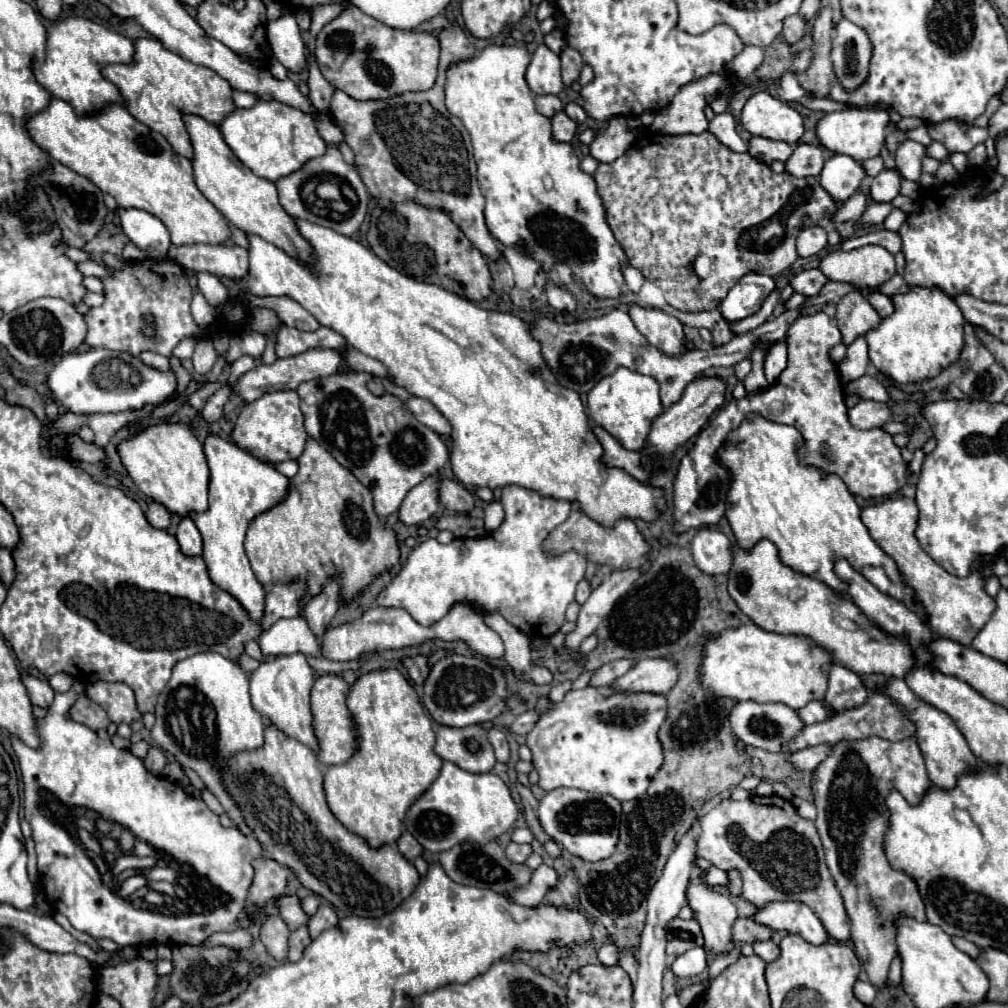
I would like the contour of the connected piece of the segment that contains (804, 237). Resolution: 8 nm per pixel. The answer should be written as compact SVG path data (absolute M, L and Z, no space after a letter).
M820 226L802 230L796 238L796 246L798 246L798 256L816 256L826 248L828 240L826 240L826 230Z

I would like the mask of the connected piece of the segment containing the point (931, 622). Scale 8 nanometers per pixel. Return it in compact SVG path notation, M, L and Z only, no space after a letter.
M900 496L870 504L862 508L862 522L868 528L872 540L896 562L906 586L914 590L914 598L922 604L928 626L942 638L968 646L996 610L996 602L984 590L986 582L982 580L980 572L972 570L972 574L966 578L952 576L918 546L914 536L918 526L918 508L912 498Z

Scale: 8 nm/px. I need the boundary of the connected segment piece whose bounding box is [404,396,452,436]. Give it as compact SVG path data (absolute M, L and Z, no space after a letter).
M412 396L404 404L424 426L428 426L430 430L434 430L440 436L450 436L450 430L452 430L450 422L434 408L432 402L428 402L424 398L418 398L418 396Z

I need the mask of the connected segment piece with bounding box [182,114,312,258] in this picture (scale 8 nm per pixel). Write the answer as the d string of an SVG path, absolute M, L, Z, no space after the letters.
M182 114L182 120L190 134L190 142L194 148L192 168L194 168L194 180L196 180L198 190L240 230L244 230L248 234L256 234L256 236L276 244L278 248L286 250L292 256L310 258L312 250L310 250L308 242L298 234L298 228L296 228L292 216L286 214L284 208L278 204L278 192L276 192L274 182L252 174L250 168L246 168L232 154L232 150L224 142L220 130L212 122L204 120L202 116L194 116L194 114Z

